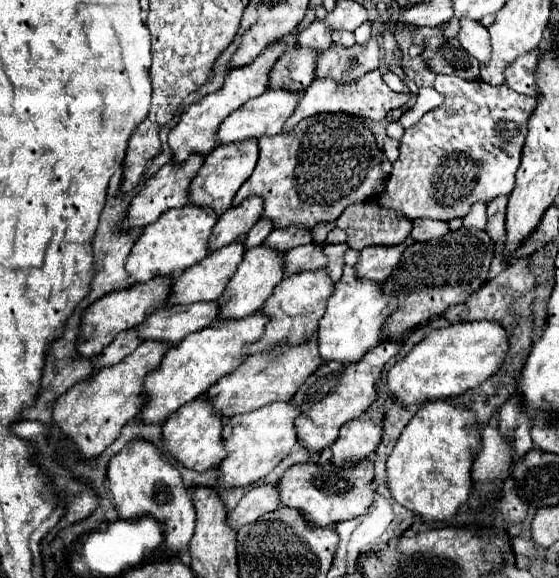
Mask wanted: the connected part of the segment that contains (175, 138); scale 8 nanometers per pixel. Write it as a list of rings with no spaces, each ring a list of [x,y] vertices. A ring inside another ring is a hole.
[[[283,41],[267,47],[267,51],[263,51],[263,55],[259,55],[259,59],[255,59],[255,63],[249,63],[247,67],[237,67],[231,69],[225,77],[225,83],[219,91],[203,97],[201,101],[189,105],[183,109],[179,123],[169,131],[169,149],[173,153],[171,163],[181,163],[185,161],[189,155],[199,153],[199,155],[207,155],[211,153],[217,143],[215,143],[215,131],[221,125],[221,121],[231,115],[235,109],[239,109],[243,103],[247,103],[253,97],[263,95],[263,91],[267,91],[267,75],[275,63],[275,59],[279,59],[279,55],[283,53]]]

